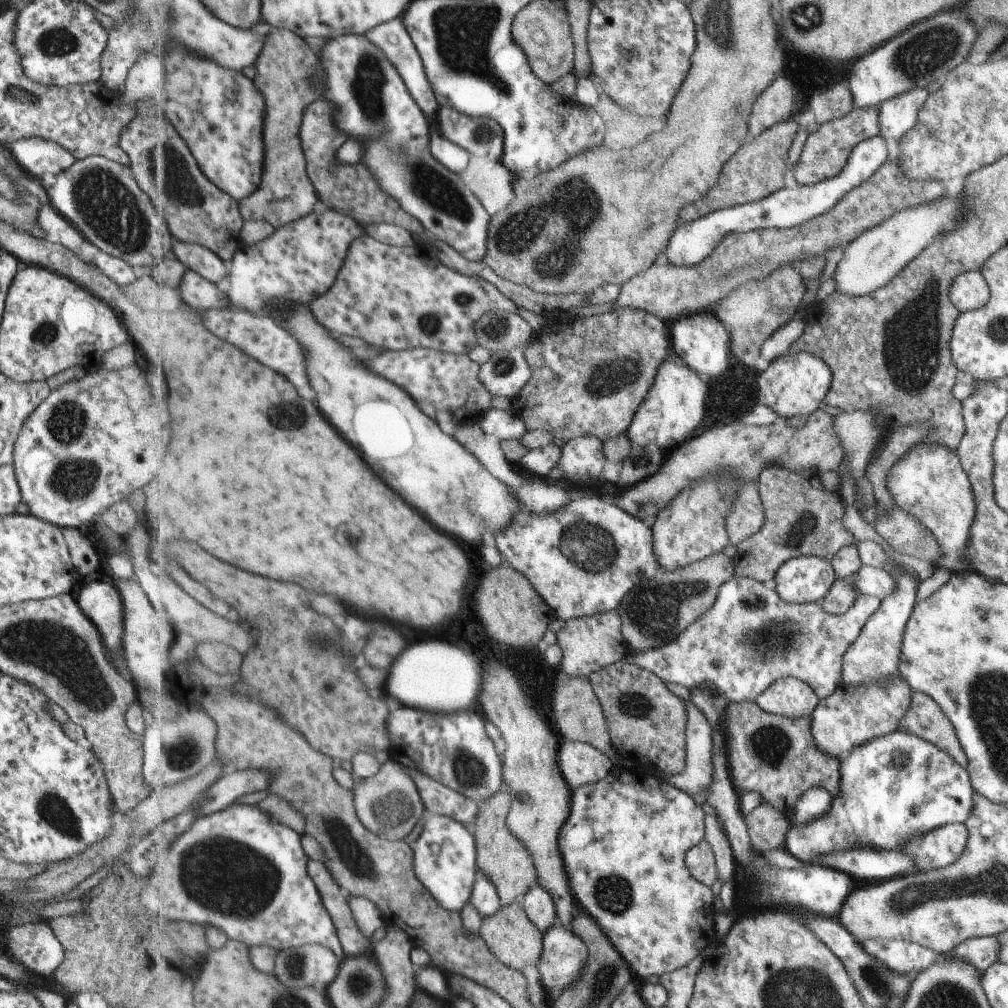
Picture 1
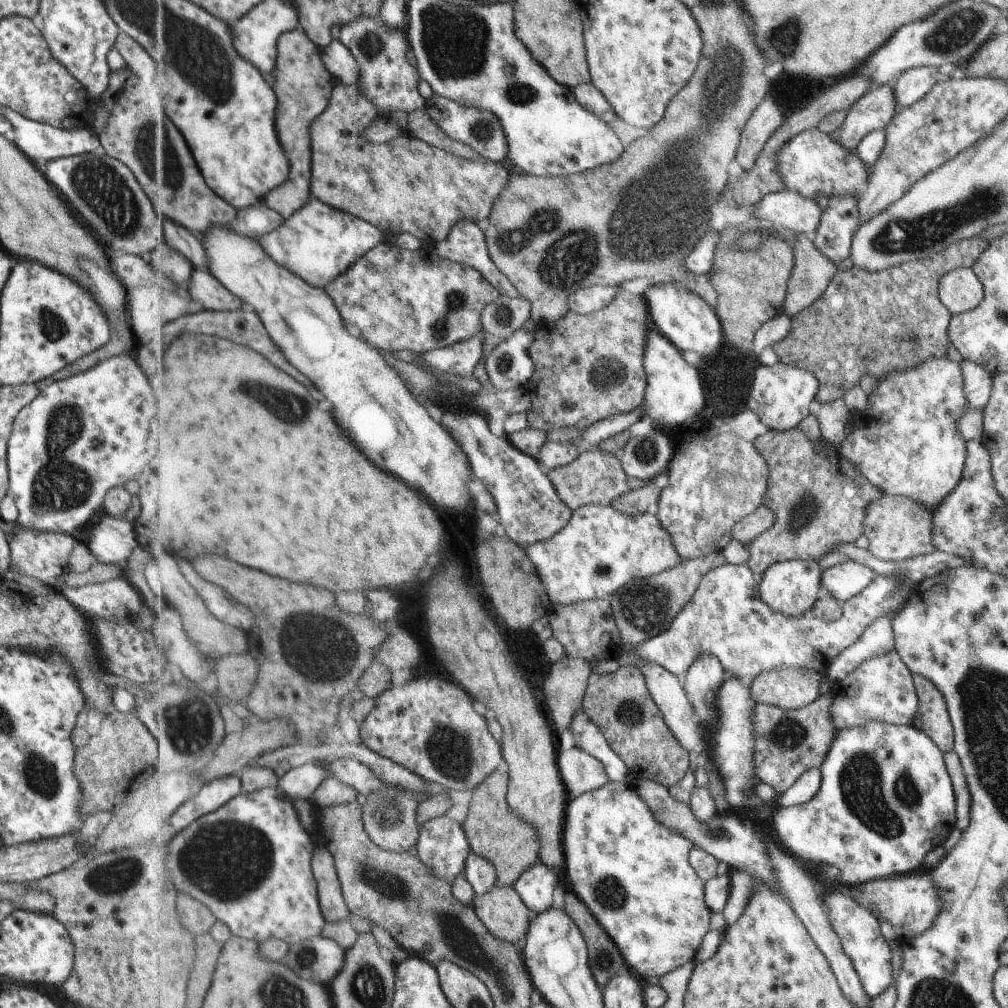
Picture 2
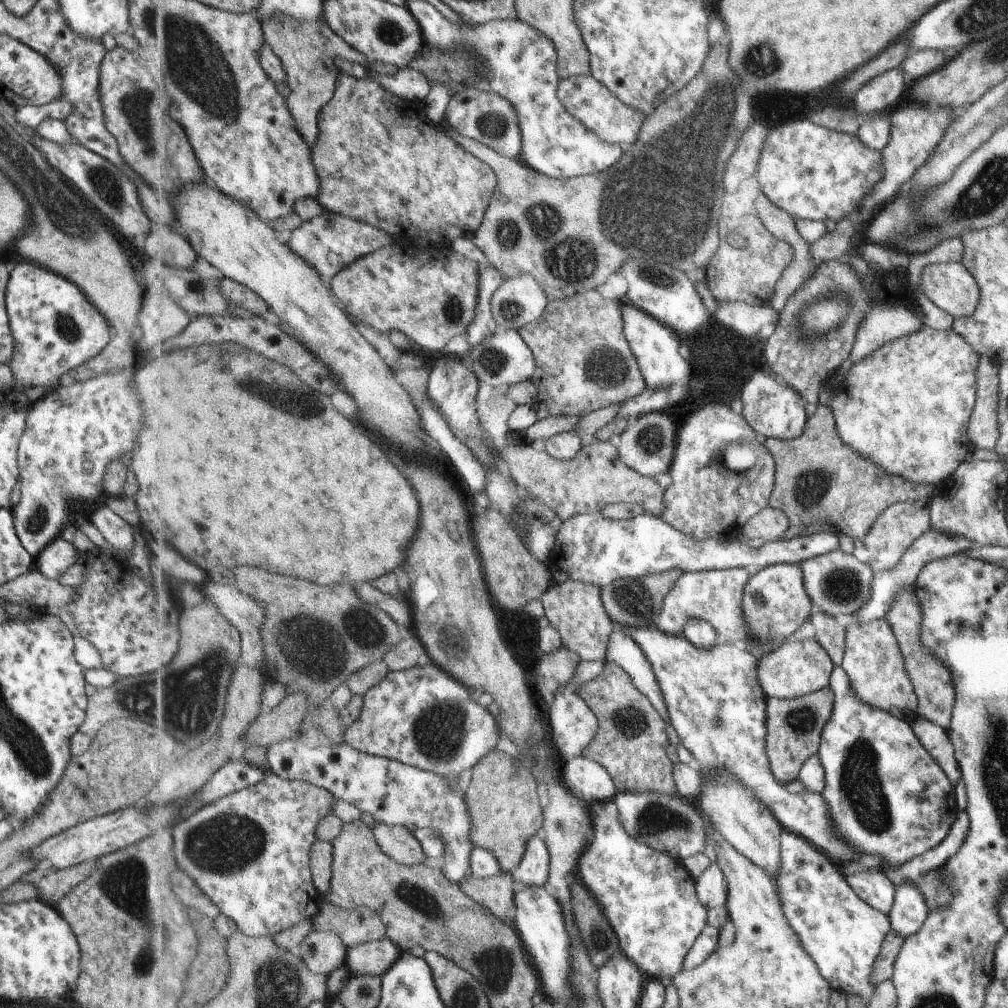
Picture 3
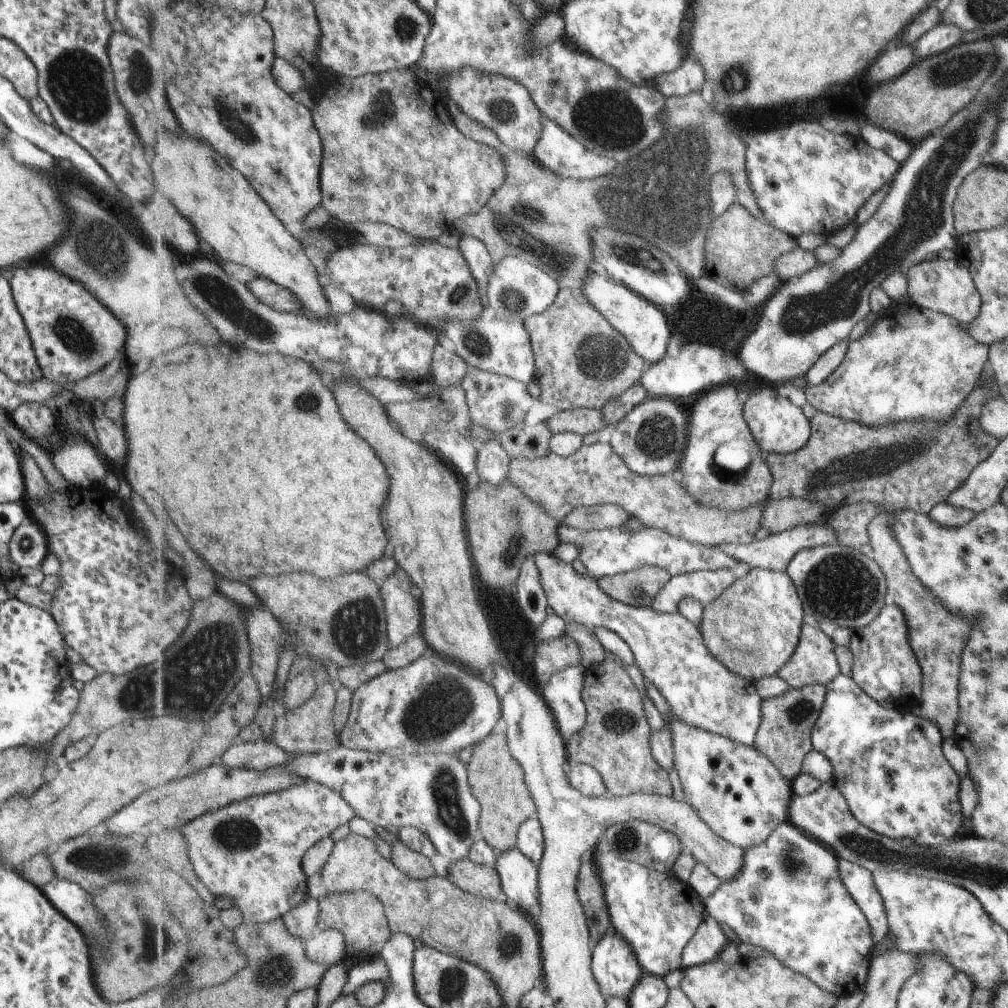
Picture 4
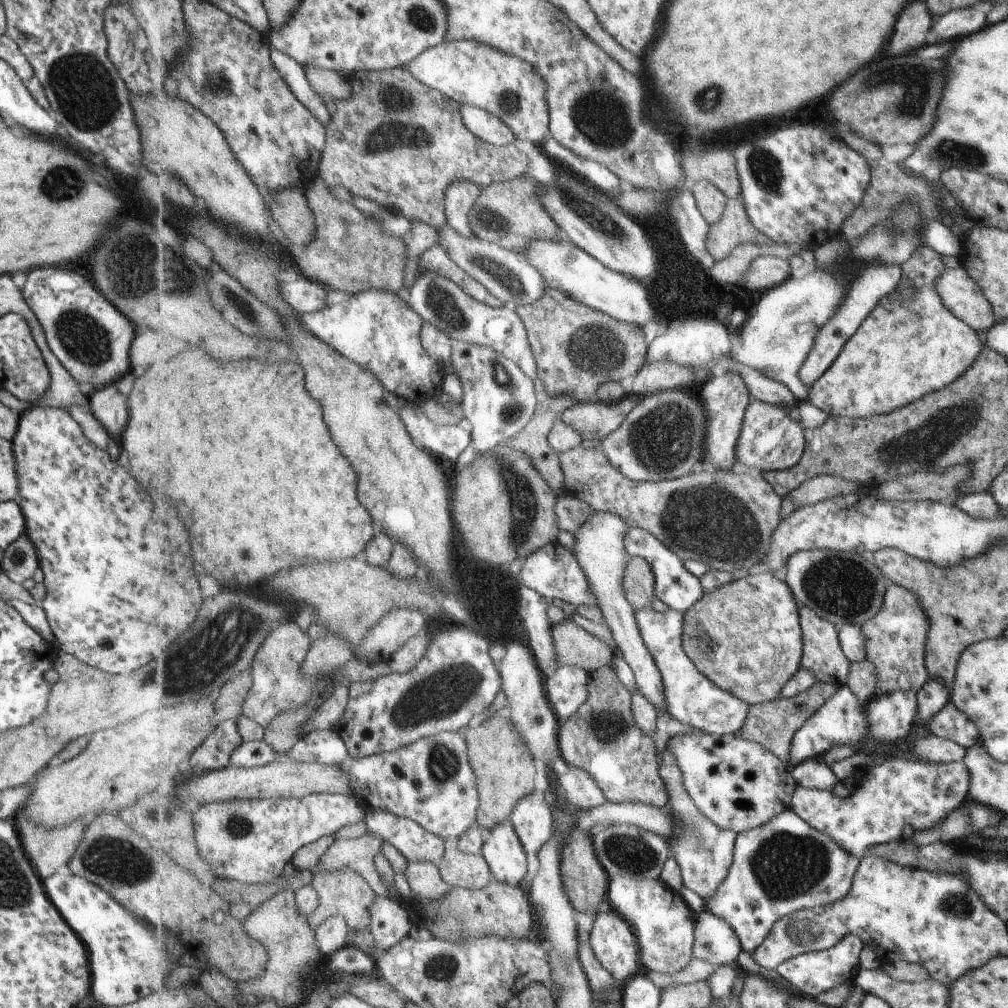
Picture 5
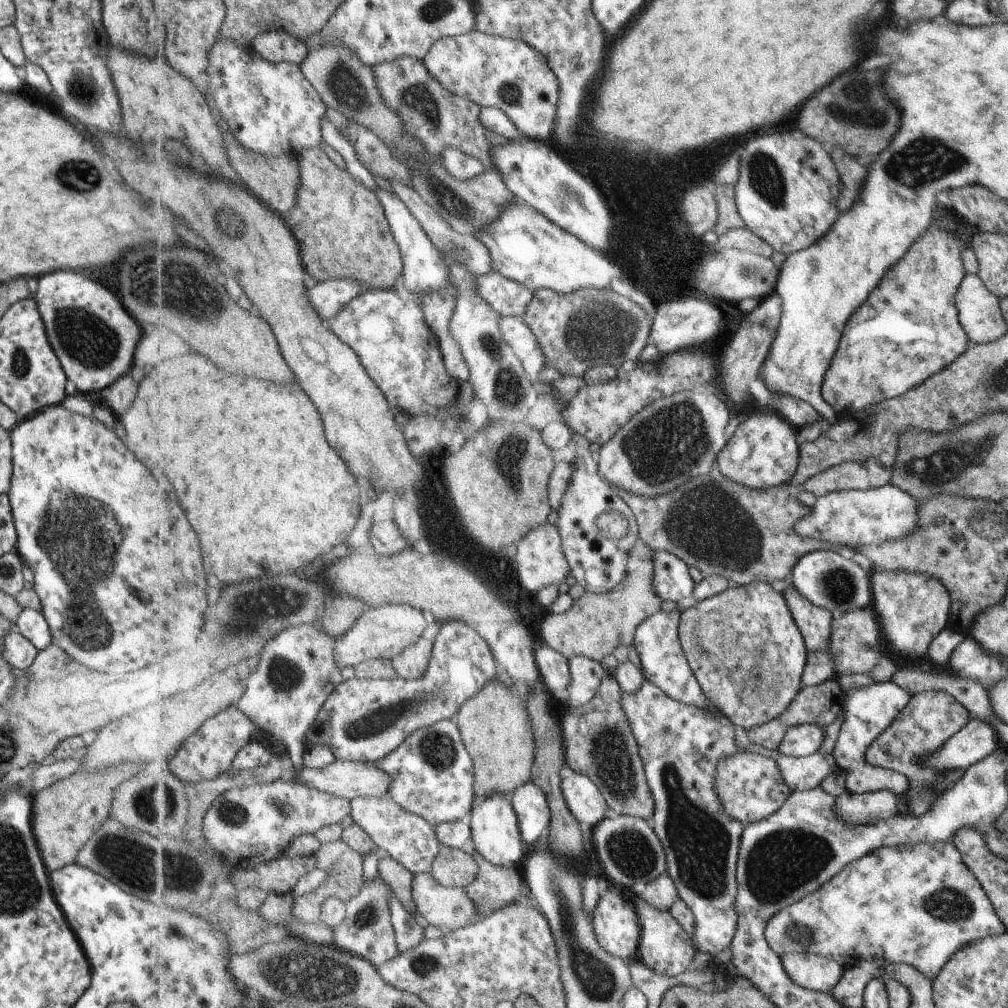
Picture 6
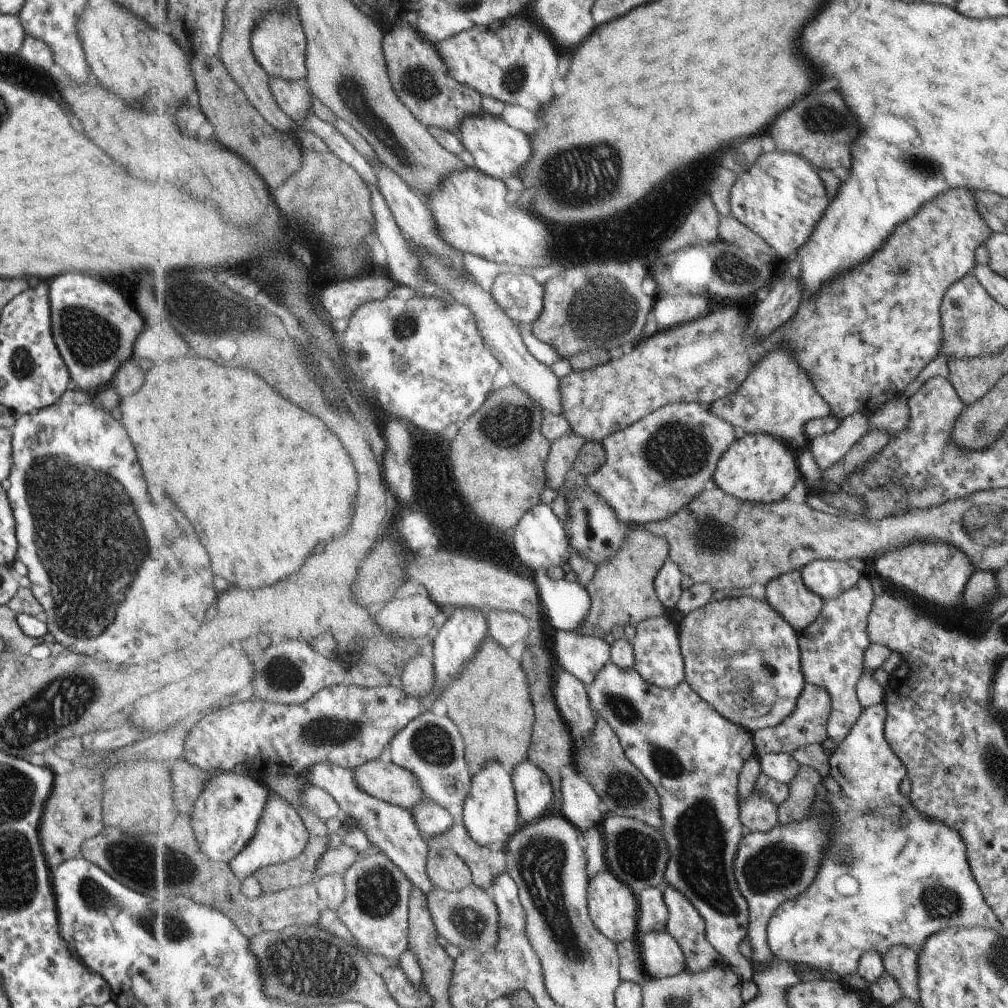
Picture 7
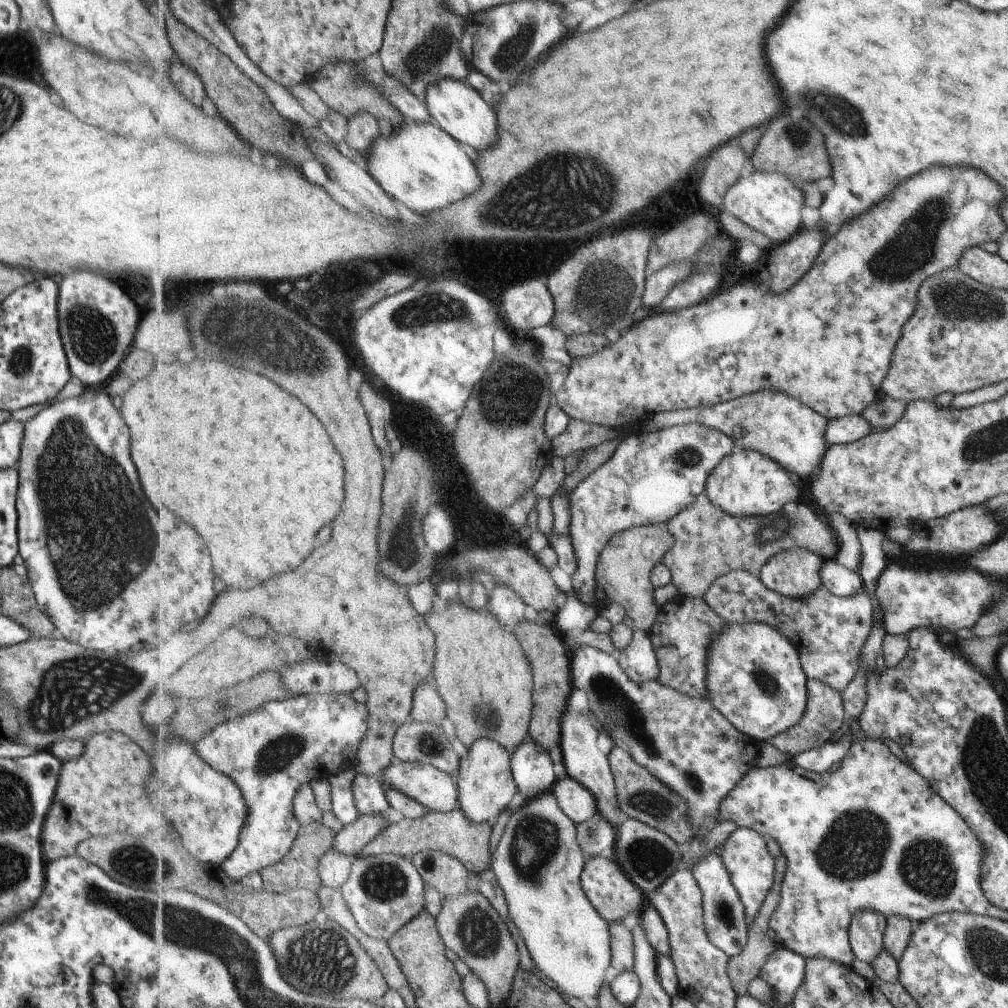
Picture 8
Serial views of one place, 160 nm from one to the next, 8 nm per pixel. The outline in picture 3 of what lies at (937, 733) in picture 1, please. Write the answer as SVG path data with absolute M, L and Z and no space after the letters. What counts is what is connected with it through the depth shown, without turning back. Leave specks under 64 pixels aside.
M913 587L903 589L885 616L890 624L904 660L904 669L910 678L916 696L915 716L923 717L947 731L954 703L954 686L949 669L935 655L928 653L920 641L922 609Z

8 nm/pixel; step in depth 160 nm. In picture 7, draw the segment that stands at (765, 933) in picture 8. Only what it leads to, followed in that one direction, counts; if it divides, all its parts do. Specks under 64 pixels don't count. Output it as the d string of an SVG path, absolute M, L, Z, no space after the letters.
M799 764L797 776L793 778L793 782L789 782L789 798L776 808L779 814L778 826L794 824L804 819L820 780L821 777L816 770L808 765Z

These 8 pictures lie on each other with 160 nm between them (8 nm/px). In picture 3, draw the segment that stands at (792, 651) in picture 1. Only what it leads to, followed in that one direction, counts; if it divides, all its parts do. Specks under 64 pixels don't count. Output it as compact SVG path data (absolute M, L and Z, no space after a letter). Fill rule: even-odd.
M927 529L922 532L906 549L900 561L888 571L881 571L873 573L871 594L869 600L857 613L851 615L852 620L856 623L866 623L869 621L878 620L878 618L885 618L889 608L893 605L893 602L897 600L899 593L902 593L903 589L909 589L913 587L913 582L917 580L919 572L926 562L934 561L943 557L949 557L959 551L964 551L973 546L972 542L967 537L959 535L949 535L940 533L935 529ZM743 567L683 574L666 596L656 625L666 633L685 635L687 624L694 618L708 620L716 626L718 640L739 645L743 650L753 654L757 660L761 660L765 654L758 648L759 636L757 632L750 630L746 622L745 590L752 576L753 571Z

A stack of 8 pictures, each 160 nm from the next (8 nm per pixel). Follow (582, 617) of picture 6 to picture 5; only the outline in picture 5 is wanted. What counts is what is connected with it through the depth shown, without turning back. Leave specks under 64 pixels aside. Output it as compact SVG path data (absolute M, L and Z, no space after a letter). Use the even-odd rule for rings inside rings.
M631 555L624 576L624 589L635 611L649 607L654 601L655 581L651 563L643 557ZM565 619L563 623L552 625L552 635L560 667L575 665L591 673L613 662L613 650L575 622Z

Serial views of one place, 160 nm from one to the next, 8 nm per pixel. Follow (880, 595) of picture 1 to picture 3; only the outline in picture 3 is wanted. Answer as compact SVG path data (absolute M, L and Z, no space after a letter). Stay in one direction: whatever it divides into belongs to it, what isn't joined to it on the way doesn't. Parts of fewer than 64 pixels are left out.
M838 546L799 565L805 575L806 590L811 600L827 616L837 618L854 615L869 600L873 570L867 563L855 559L851 553L844 553Z

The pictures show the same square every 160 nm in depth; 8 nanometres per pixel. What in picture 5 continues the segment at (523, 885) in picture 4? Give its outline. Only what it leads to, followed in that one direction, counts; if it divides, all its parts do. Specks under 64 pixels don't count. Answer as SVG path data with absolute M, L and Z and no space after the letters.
M501 822L493 830L486 831L485 837L482 856L490 864L495 879L503 884L521 886L522 878L527 874L527 854L512 822Z

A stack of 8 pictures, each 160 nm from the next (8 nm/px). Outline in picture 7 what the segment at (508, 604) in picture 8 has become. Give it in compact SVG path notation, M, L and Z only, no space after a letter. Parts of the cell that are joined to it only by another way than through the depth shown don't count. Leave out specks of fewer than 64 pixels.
M491 610L487 614L487 622L491 622L491 636L500 646L507 649L514 642L527 636L531 623L517 612Z

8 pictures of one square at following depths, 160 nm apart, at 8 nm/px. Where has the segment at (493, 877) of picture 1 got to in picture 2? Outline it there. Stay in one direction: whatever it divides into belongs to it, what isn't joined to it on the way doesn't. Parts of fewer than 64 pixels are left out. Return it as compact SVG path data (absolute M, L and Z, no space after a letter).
M506 767L490 774L481 785L472 791L467 817L463 828L470 840L471 852L487 857L498 872L497 885L506 887L540 860L540 838L538 828L511 810L508 802L510 774Z

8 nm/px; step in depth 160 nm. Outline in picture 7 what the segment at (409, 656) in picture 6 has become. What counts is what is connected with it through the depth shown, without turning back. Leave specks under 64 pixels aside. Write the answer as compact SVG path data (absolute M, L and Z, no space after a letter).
M419 654L404 664L400 684L411 697L423 697L436 684L436 668Z

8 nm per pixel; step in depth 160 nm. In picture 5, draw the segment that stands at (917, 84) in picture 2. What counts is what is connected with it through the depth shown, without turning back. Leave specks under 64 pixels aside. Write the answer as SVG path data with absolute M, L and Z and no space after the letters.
M977 6L953 9L942 15L935 16L931 30L935 32L937 40L955 40L963 34L977 32L985 22L986 10Z

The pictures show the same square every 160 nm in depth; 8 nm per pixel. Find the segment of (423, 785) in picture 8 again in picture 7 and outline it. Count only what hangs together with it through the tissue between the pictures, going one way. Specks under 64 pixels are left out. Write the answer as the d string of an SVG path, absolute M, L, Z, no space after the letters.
M377 759L355 770L360 789L374 797L403 808L427 802L419 777L396 762Z

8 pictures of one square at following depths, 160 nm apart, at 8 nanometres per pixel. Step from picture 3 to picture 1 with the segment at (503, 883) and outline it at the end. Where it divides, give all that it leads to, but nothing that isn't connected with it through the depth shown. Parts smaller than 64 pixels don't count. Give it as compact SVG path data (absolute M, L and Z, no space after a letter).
M515 902L511 906L503 905L497 916L484 918L481 935L491 952L511 970L522 972L527 964L538 967L542 961L544 934L531 922L522 902Z

